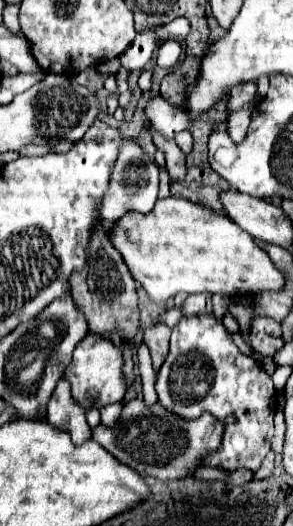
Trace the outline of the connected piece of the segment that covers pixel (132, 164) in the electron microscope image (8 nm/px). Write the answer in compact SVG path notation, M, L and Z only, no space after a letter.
M124 139L114 171L110 175L110 187L104 193L104 199L100 205L100 213L104 221L112 225L130 211L148 213L152 211L156 199L158 199L158 167L154 163L148 163L148 155L142 153L142 147L136 143L136 139Z

